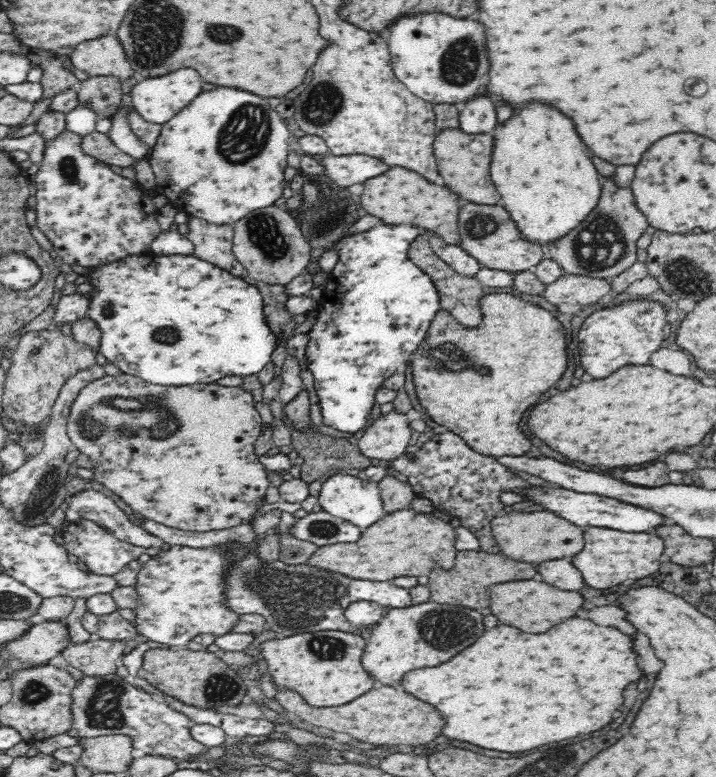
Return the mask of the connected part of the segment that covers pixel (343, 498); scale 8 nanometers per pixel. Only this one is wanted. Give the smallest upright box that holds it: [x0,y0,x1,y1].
[317,472,386,530]

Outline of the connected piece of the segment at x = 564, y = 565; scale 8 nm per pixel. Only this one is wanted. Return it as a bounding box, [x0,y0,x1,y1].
[536,560,584,590]

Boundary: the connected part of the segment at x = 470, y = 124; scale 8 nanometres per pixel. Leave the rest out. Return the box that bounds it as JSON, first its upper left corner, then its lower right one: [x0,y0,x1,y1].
[459,95,496,134]

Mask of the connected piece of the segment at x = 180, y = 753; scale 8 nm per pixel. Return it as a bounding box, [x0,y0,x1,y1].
[64,674,209,760]

